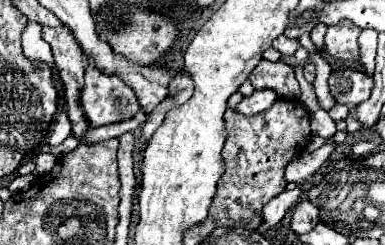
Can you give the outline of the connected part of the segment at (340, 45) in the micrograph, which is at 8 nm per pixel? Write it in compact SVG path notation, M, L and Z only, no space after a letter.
M341 21L337 25L329 25L325 35L325 51L341 61L355 61L359 59L359 39L361 27L353 25L351 21Z

